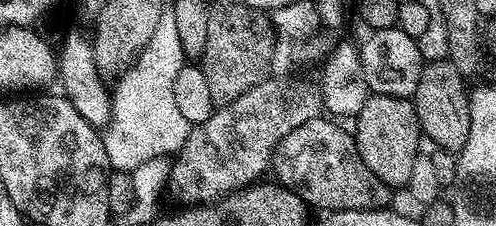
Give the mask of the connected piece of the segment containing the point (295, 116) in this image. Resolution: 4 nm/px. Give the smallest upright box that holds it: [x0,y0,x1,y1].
[167,76,322,207]

